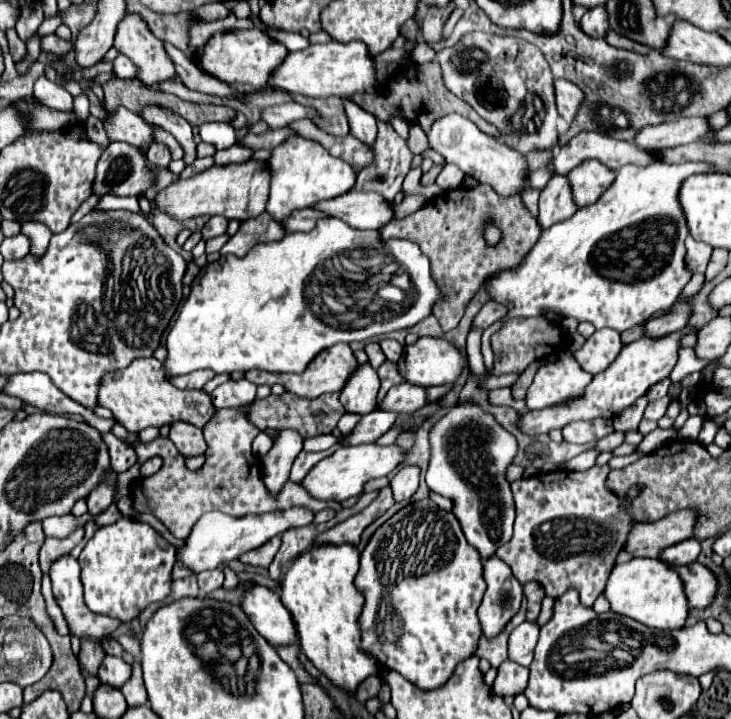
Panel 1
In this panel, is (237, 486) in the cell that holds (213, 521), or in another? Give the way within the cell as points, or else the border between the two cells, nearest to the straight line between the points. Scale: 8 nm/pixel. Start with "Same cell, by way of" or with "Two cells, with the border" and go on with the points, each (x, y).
Two cells, with the border (185, 540), (190, 535), (194, 524), (204, 514), (214, 510), (225, 512), (236, 518), (295, 507), (304, 507), (313, 512)

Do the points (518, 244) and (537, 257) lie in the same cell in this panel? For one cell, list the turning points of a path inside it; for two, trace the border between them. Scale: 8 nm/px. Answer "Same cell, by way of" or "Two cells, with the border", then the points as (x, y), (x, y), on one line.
Two cells, with the border (505, 269), (514, 269), (520, 265), (523, 257), (526, 257), (530, 248), (534, 246), (535, 241), (538, 241), (541, 230)

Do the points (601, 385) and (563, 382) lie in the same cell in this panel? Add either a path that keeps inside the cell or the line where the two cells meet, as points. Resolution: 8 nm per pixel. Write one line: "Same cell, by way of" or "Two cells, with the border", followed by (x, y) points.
Two cells, with the border (528, 410), (541, 410), (542, 408), (559, 404), (571, 397), (579, 396), (579, 393), (582, 393), (583, 389), (593, 380), (593, 375)

